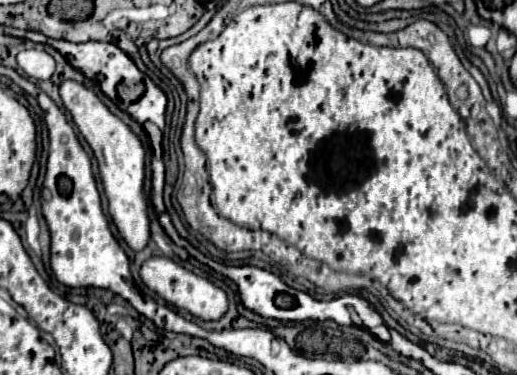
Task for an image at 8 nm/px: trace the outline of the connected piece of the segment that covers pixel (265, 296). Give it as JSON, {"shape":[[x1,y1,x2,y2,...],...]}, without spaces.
{"shape":[[162,160,156,163,151,163,152,170,152,205,157,213,159,213,159,222,166,234,171,240,178,246,185,248,191,258,198,259,202,264,209,266,216,273,224,274,228,278,232,278,238,288,240,288,240,296,242,296,242,302,248,310,260,314,262,318,276,318,276,320,288,320,288,322,300,322,300,320,334,320,336,324,342,324,342,326,350,326,354,324,352,322,352,314,356,314,362,322,362,328,370,330,374,326,382,324,382,316,372,308,372,304,356,294,346,294,346,296,340,296,340,298,334,298,334,300,316,300,312,298,310,294,306,292,298,292,290,286,286,286,278,276,274,276,272,272,268,270,260,270,256,266,232,266,221,262,214,261,211,258,207,258,200,254,186,239,182,238,176,231,171,217,164,213,166,207,163,201,163,190,165,185,165,165]]}

